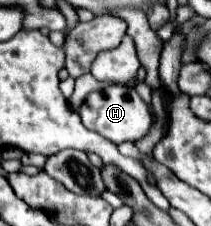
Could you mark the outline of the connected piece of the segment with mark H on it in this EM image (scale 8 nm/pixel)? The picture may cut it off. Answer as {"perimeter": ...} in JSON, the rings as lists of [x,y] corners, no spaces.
{"perimeter":[[[107,85],[105,89],[91,93],[85,99],[79,115],[87,129],[107,137],[113,143],[137,141],[149,133],[149,127],[153,123],[149,105],[139,97],[139,93],[133,87],[125,87],[125,85]]]}

